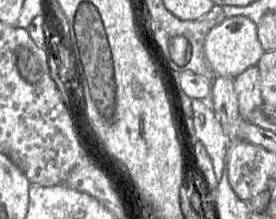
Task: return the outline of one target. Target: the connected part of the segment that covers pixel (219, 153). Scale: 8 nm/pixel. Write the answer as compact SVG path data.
M191 99L193 127L197 138L204 144L211 158L216 180L223 174L224 158L231 137L224 132L208 100Z

